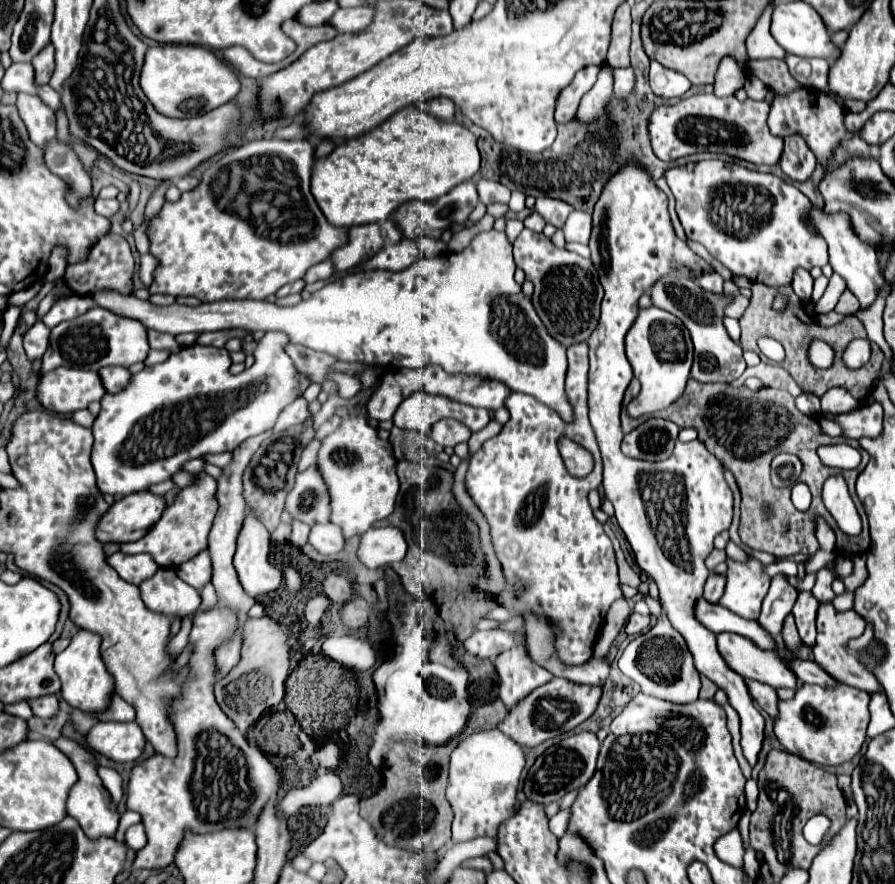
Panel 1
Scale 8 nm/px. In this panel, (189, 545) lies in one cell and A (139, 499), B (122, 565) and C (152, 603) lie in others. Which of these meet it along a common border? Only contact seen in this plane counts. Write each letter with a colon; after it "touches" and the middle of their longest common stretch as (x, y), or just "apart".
A: touches (147, 529)
B: touches (142, 552)
C: touches (167, 567)

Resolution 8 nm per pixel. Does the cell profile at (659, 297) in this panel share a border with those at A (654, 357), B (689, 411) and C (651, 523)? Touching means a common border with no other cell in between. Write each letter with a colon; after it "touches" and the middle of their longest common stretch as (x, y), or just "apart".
A: touches (686, 329)
B: touches (707, 382)
C: touches (662, 277)

